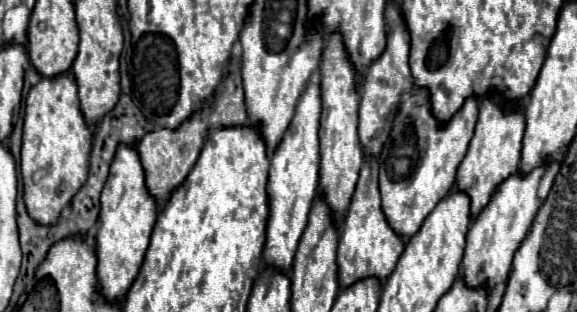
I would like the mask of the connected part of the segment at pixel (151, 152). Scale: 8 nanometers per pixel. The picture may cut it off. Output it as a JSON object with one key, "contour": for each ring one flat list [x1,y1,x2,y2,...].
{"contour":[[194,114,178,130,150,132,140,140,136,150,144,168,146,188,156,198,158,206,164,204,164,200,168,200,168,192,172,192,172,188,176,188,176,184,180,184,180,180,188,176,188,168,196,164,196,156,200,156,200,148,204,146,204,130,206,130,206,124,202,116]]}

